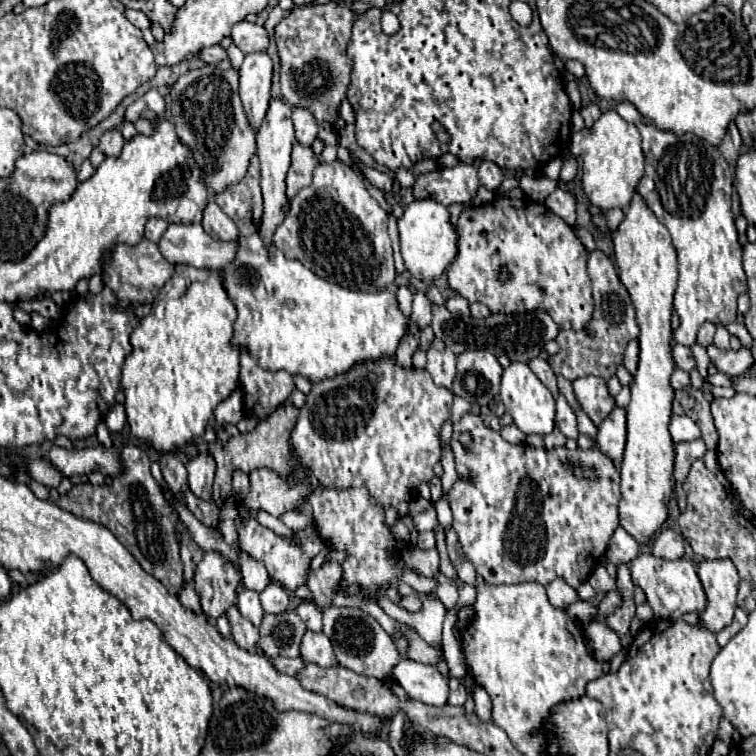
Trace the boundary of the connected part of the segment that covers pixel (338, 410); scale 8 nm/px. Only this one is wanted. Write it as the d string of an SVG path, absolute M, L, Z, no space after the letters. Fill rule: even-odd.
M394 360L356 364L348 374L312 384L290 438L294 458L298 466L310 468L324 486L366 486L384 508L396 506L400 500L408 500L420 482L434 478L432 468L442 456L438 430L450 420L452 398L454 394L436 386L426 370L402 370Z

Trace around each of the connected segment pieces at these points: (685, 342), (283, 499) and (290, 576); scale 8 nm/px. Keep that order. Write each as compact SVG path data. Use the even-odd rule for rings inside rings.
M630 102L616 104L616 112L626 118L628 114L636 114L636 118L630 118L642 134L642 148L646 156L646 170L644 178L640 180L636 192L642 196L646 206L656 214L656 218L668 228L672 236L672 244L678 252L678 288L674 294L674 308L680 316L680 328L674 332L674 342L682 346L694 346L696 344L696 332L704 322L718 322L728 324L736 320L736 298L746 292L746 274L742 268L742 246L738 242L738 232L734 226L734 214L732 214L731 195L734 191L734 175L731 166L724 160L724 156L714 148L710 142L694 136L674 136L670 132L662 132L652 124L644 124L640 120L640 112Z
M272 470L250 472L250 492L246 496L248 510L266 510L272 516L280 516L294 510L308 494L306 486L290 486Z
M250 512L250 518L246 522L242 522L238 518L238 536L240 536L240 548L244 552L248 552L250 556L254 556L256 560L260 560L266 570L268 570L268 576L270 580L274 582L280 582L286 590L294 592L298 586L302 586L306 582L306 570L308 570L308 562L312 556L316 556L320 550L322 550L322 540L316 536L314 532L314 526L310 525L300 530L300 532L294 533L295 537L299 540L299 545L290 544L288 540L276 536L272 530L260 526L256 522L256 512Z

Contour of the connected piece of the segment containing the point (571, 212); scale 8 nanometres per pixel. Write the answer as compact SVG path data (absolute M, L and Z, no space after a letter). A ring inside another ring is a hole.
M556 188L544 202L556 216L566 220L566 224L574 226L576 224L576 200L568 190Z

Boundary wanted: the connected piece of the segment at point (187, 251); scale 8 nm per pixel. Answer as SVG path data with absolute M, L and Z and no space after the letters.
M170 224L158 246L172 264L190 264L194 268L226 268L238 252L238 240L220 242L210 238L200 224Z

